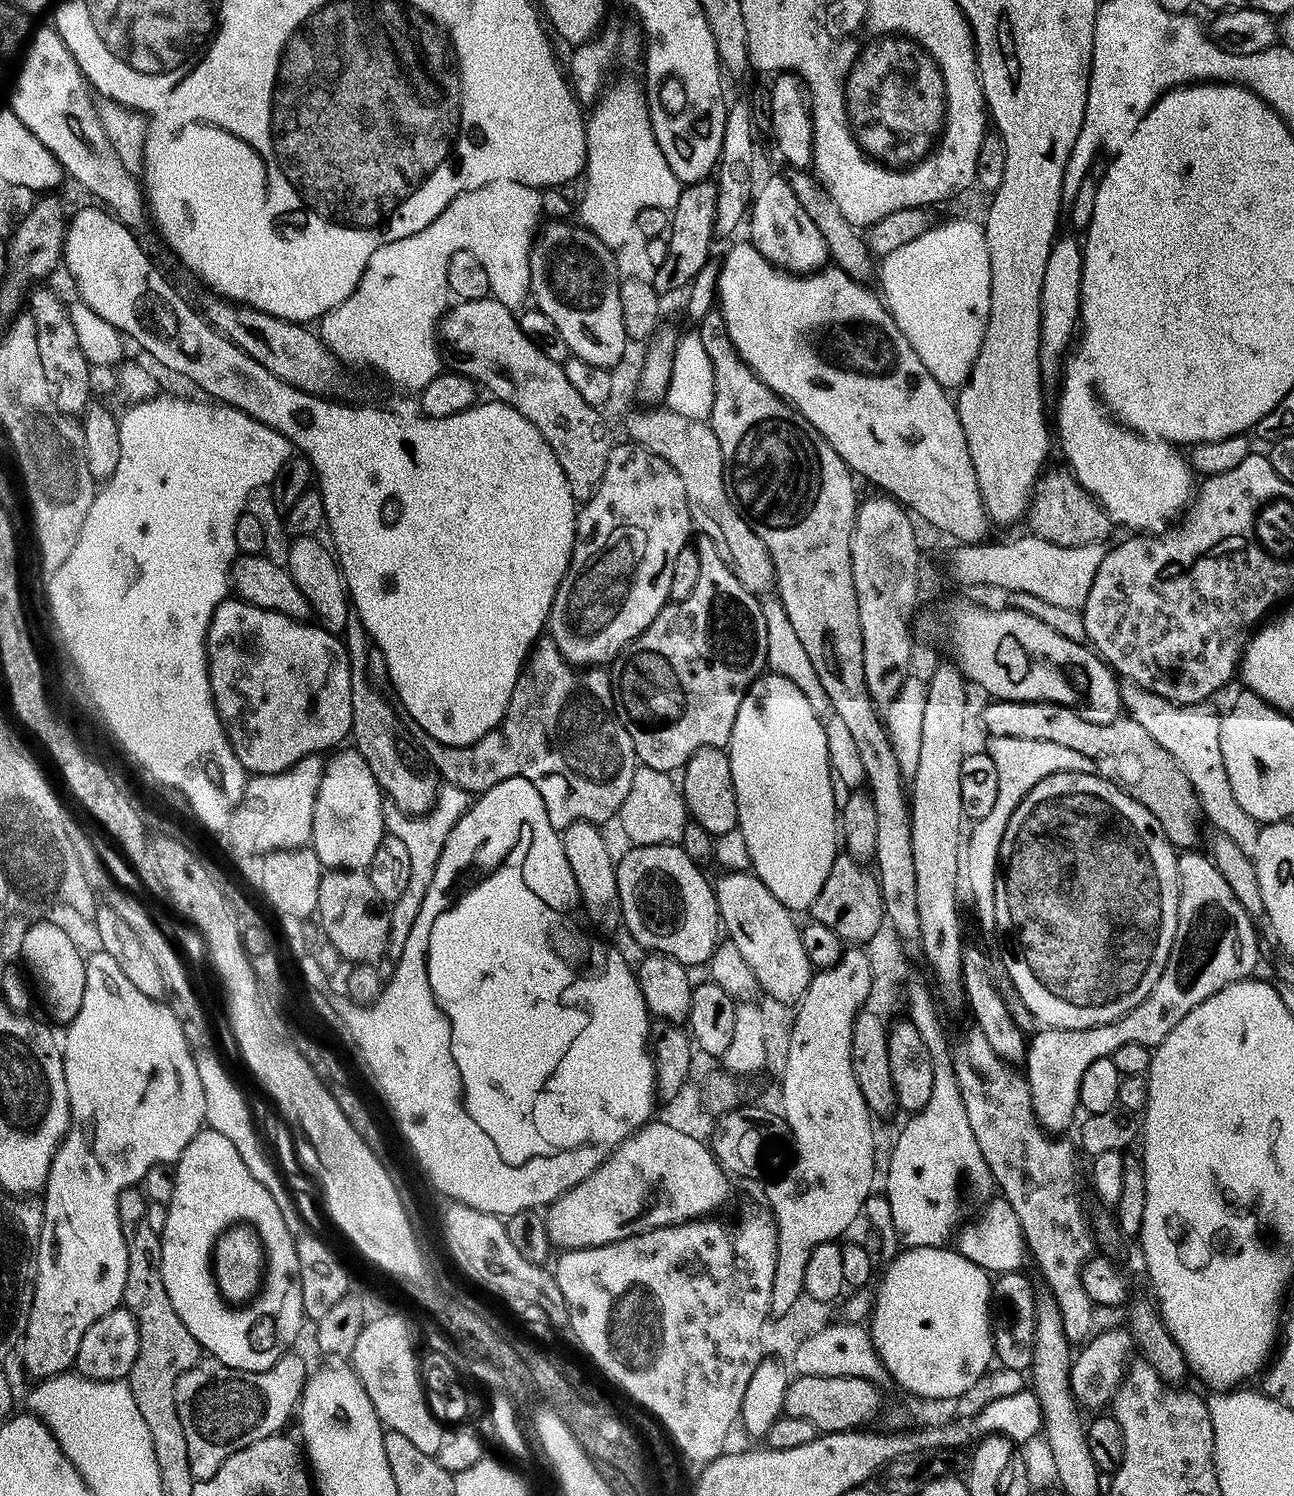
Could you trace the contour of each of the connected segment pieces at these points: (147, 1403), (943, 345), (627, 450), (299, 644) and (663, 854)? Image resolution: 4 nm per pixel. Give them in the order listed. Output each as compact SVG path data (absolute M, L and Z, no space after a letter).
M139 1187L128 1188L118 1200L118 1222L122 1226L122 1238L126 1238L126 1290L123 1307L134 1314L138 1322L138 1358L126 1377L128 1389L138 1402L138 1411L150 1430L150 1442L154 1442L154 1458L158 1458L158 1474L190 1477L190 1453L186 1451L186 1430L178 1418L174 1386L178 1378L202 1359L199 1342L186 1330L170 1294L166 1294L166 1282L162 1282L162 1246L160 1232L148 1217L148 1200Z
M948 220L925 230L913 240L905 239L896 250L879 261L880 288L888 312L898 330L922 358L922 366L945 390L959 389L968 381L990 318L990 254L983 223L972 220Z
M613 443L606 462L606 470L602 474L599 486L596 487L596 492L589 500L583 501L582 507L577 511L576 541L572 547L572 557L568 563L566 574L554 594L554 602L548 615L547 635L554 642L556 649L562 653L565 660L573 666L607 665L616 659L616 655L619 654L621 648L625 648L631 640L638 638L638 634L642 634L642 630L646 630L646 626L650 626L650 622L654 622L658 610L662 610L670 600L668 596L670 594L670 578L674 571L674 560L678 557L678 552L689 547L690 544L688 535L692 532L694 517L686 506L686 490L682 490L682 478L678 478L675 470L665 460L658 458L658 454L646 450L640 444L623 443Z
M229 598L214 610L207 641L212 697L230 746L249 773L284 772L294 762L327 753L349 739L352 667L339 635Z
M657 842L632 846L624 857L616 860L622 924L625 929L628 927L629 934L648 952L661 952L685 966L707 965L718 943L716 935L722 932L716 889L713 881L700 873L701 865L690 859L683 848L672 844Z

